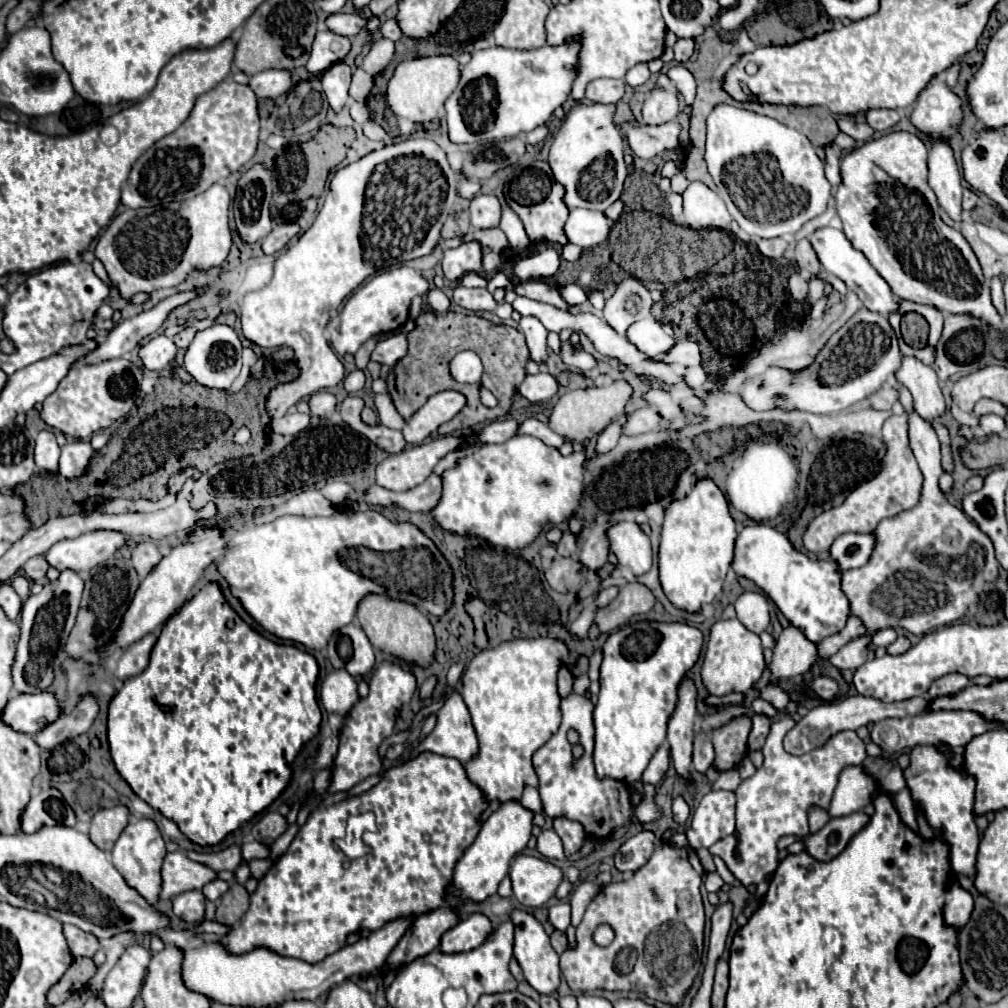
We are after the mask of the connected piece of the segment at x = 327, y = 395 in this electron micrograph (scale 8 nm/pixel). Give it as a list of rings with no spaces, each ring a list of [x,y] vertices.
[[[317,392],[309,398],[309,408],[311,408],[311,414],[313,416],[331,416],[333,410],[335,410],[335,396],[331,392]]]

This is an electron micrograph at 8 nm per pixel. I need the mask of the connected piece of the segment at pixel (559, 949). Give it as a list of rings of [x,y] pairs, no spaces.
[[[555,930],[555,932],[551,934],[551,946],[555,948],[557,954],[563,954],[563,952],[567,950],[567,936],[565,936],[565,932]]]

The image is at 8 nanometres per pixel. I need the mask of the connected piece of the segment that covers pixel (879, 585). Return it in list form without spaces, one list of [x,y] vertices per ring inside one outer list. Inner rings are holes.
[[[915,410],[909,412],[907,424],[909,424],[909,446],[911,446],[911,450],[917,458],[917,464],[923,472],[921,500],[915,508],[905,510],[893,518],[881,520],[879,526],[875,528],[875,548],[873,548],[869,562],[861,568],[843,572],[841,588],[847,594],[847,598],[851,600],[851,614],[859,616],[869,632],[857,640],[851,640],[835,656],[829,658],[829,662],[839,670],[845,670],[845,668],[855,670],[859,664],[863,664],[865,662],[863,648],[869,644],[871,634],[881,630],[881,628],[897,628],[899,626],[911,634],[923,636],[939,626],[947,626],[955,620],[959,620],[965,614],[967,606],[979,598],[979,592],[975,586],[977,572],[981,572],[981,568],[985,568],[983,570],[985,576],[991,576],[985,580],[997,578],[997,574],[991,572],[993,568],[999,568],[991,538],[985,532],[981,532],[977,528],[977,524],[961,508],[949,504],[943,490],[939,488],[939,476],[943,474],[943,468],[941,468],[941,444],[939,444],[939,438],[935,434],[935,428],[931,426],[931,422],[921,418]],[[941,586],[945,586],[949,594],[943,594]]]

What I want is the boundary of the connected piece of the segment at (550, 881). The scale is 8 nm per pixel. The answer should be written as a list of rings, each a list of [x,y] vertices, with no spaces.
[[[517,854],[509,866],[509,878],[519,904],[537,908],[555,894],[563,872],[543,858]]]

